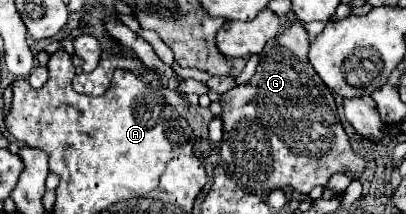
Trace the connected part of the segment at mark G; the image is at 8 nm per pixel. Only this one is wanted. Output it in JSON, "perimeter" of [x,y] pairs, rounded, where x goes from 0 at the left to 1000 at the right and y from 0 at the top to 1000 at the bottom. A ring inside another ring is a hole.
{"perimeter":[[[714,98],[660,210],[650,220],[650,248],[640,248],[640,285],[631,313],[631,341],[616,379],[571,407],[567,425],[542,444],[547,491],[547,565],[552,565],[552,640],[542,687],[542,734],[562,771],[567,808],[586,836],[586,855],[611,893],[675,893],[675,883],[704,883],[719,874],[739,902],[764,902],[778,864],[803,864],[803,846],[823,808],[862,808],[887,818],[901,790],[897,724],[877,715],[867,696],[867,668],[833,556],[823,444],[813,416],[788,379],[783,341],[768,322],[759,285],[759,220],[764,173],[759,145],[739,98]],[[670,509],[744,509],[749,528],[734,537],[729,519],[700,556],[685,547],[675,565]]]}

